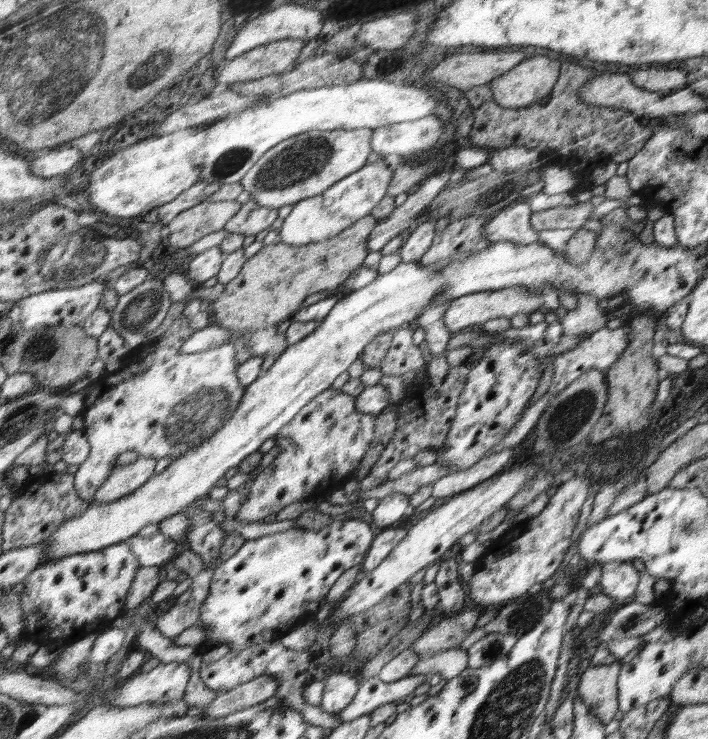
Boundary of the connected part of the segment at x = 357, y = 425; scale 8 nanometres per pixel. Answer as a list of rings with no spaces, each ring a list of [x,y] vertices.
[[[334,388],[324,390],[279,431],[279,441],[275,444],[280,448],[278,455],[252,481],[248,497],[238,508],[235,519],[244,524],[258,522],[293,502],[320,501],[334,490],[349,489],[346,480],[352,478],[350,474],[370,450],[374,426],[376,418],[372,414],[360,413],[357,397]]]

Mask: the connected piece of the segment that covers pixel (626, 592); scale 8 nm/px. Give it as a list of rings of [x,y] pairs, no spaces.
[[[610,561],[601,565],[602,575],[599,584],[602,593],[622,604],[630,598],[638,586],[640,574],[632,562]]]

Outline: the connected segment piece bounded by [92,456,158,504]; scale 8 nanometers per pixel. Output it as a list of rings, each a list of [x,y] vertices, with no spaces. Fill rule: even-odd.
[[[142,456],[132,464],[116,466],[106,483],[98,489],[92,504],[110,504],[136,492],[156,474],[156,466],[157,458]]]

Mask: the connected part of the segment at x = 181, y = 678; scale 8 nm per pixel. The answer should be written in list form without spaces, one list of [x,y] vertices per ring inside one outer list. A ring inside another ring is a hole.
[[[172,662],[171,664],[162,663],[154,670],[143,673],[137,672],[136,676],[122,687],[115,698],[111,700],[112,707],[130,707],[140,704],[166,704],[164,717],[174,718],[186,716],[189,705],[184,701],[185,690],[190,679],[190,666],[188,662]]]

